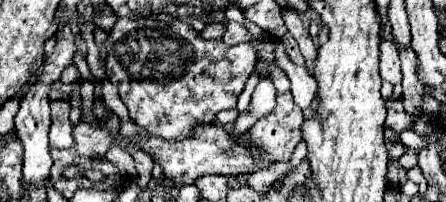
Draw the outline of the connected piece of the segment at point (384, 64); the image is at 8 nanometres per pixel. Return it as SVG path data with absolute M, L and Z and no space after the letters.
M382 38L380 42L380 76L384 80L390 80L392 84L400 82L400 58L398 58L398 50L396 46Z

